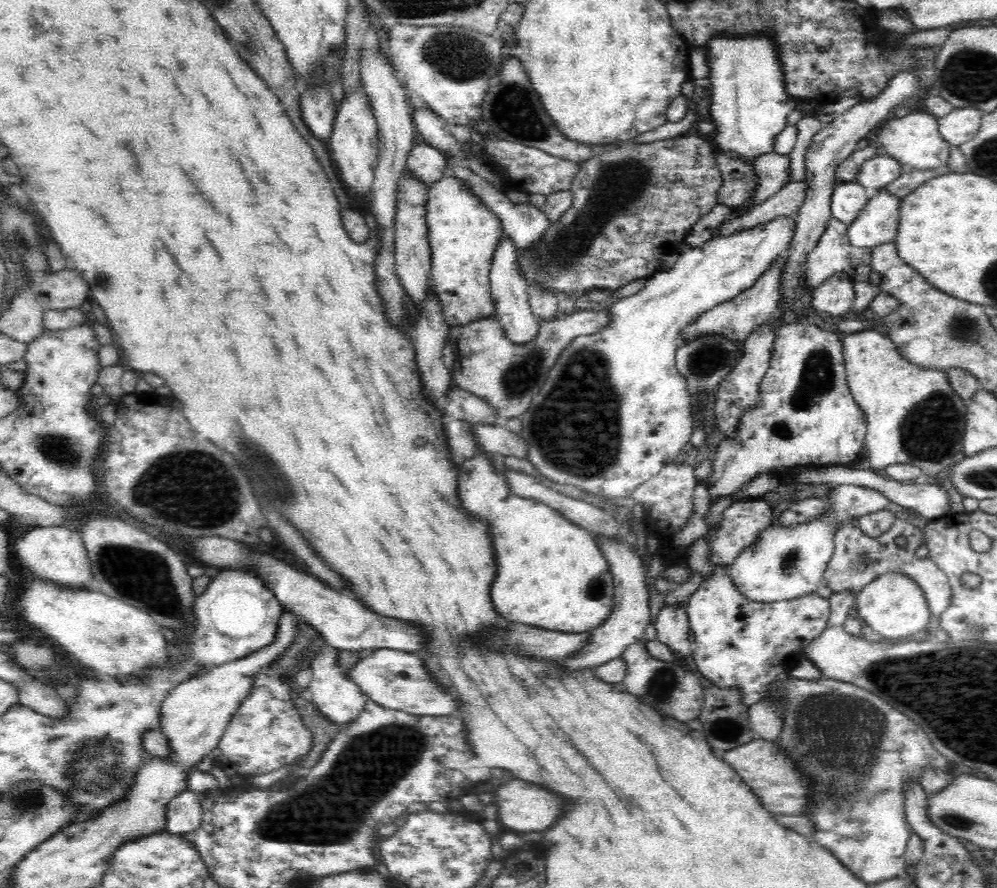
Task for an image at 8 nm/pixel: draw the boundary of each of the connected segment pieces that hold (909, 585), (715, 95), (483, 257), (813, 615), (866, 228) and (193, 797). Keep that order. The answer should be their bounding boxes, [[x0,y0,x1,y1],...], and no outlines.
[[854,571,931,641],[705,34,802,165],[426,176,504,327],[686,566,830,705],[848,189,901,249],[166,790,203,836]]

